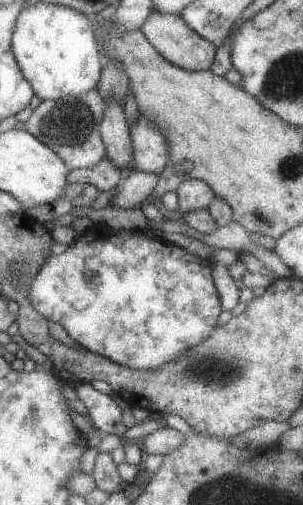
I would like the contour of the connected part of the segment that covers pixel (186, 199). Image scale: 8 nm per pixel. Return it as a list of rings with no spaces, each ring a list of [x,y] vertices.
[[[185,179],[175,190],[177,196],[177,212],[180,214],[206,209],[216,196],[208,184],[202,180]]]

